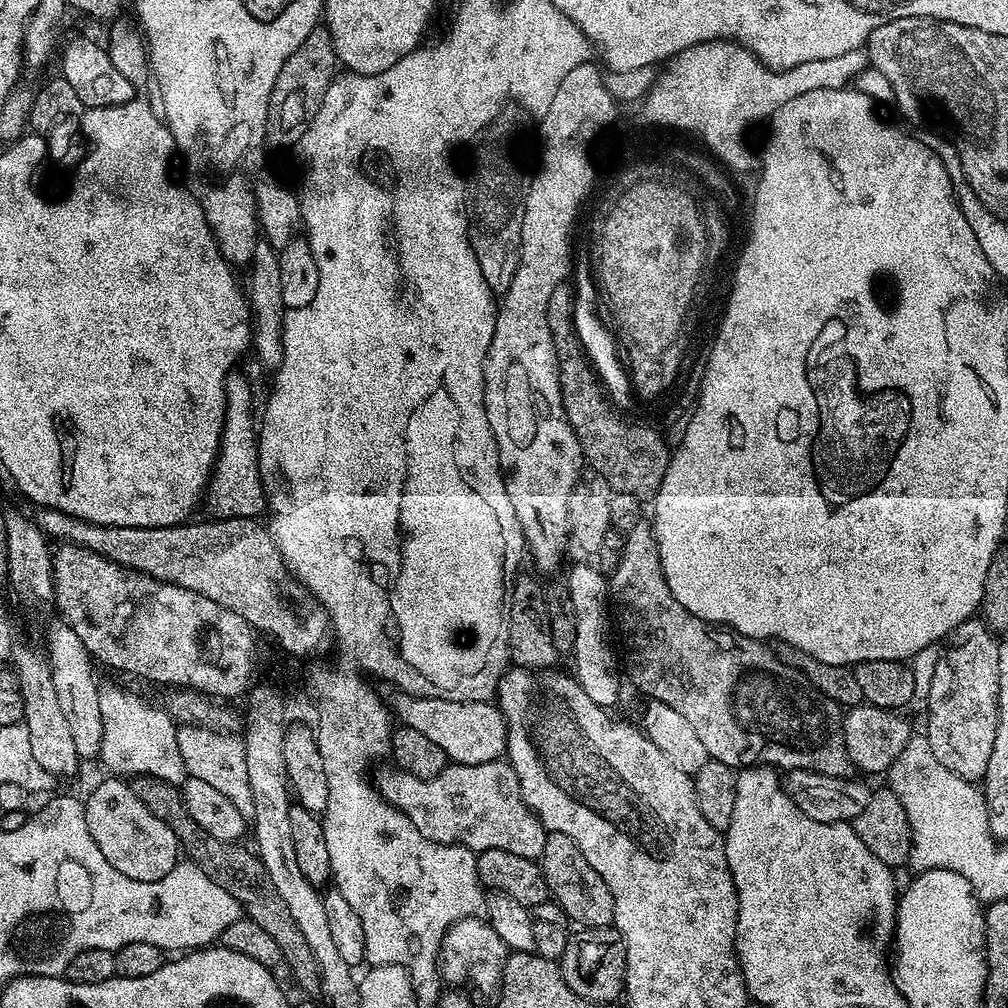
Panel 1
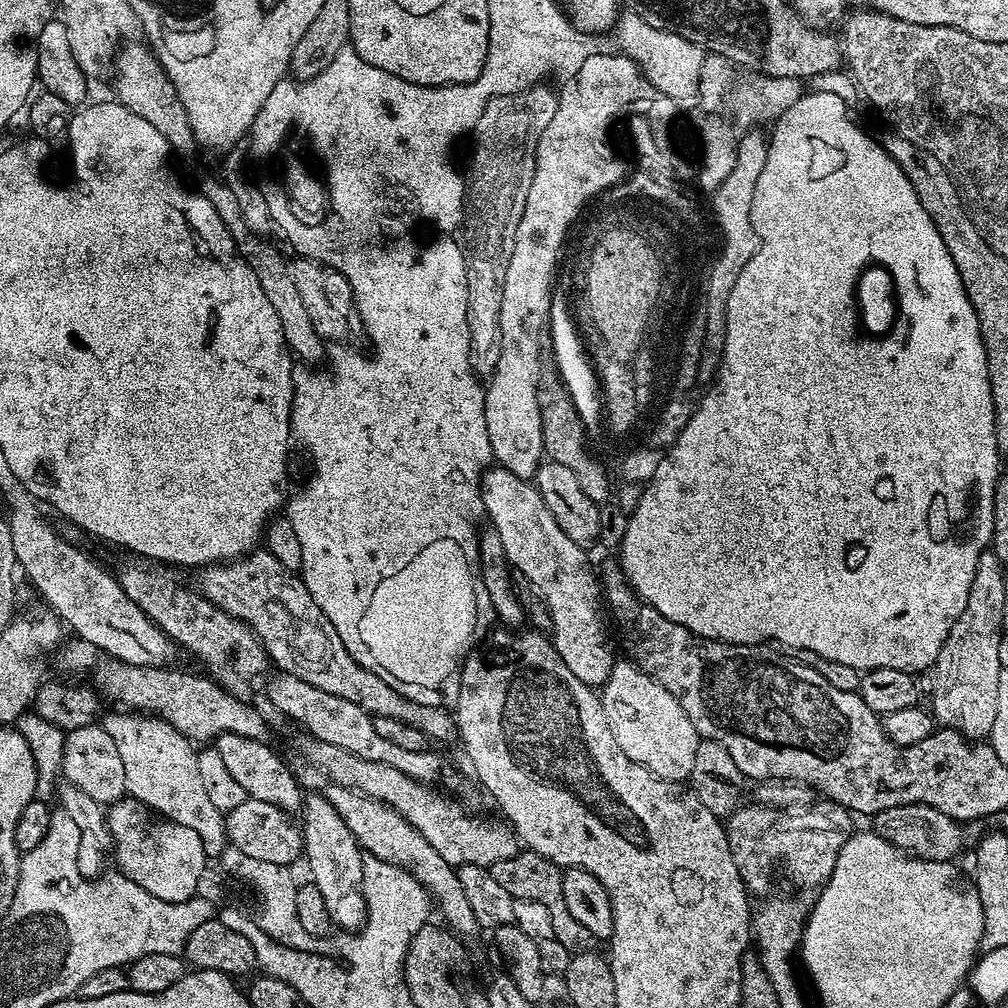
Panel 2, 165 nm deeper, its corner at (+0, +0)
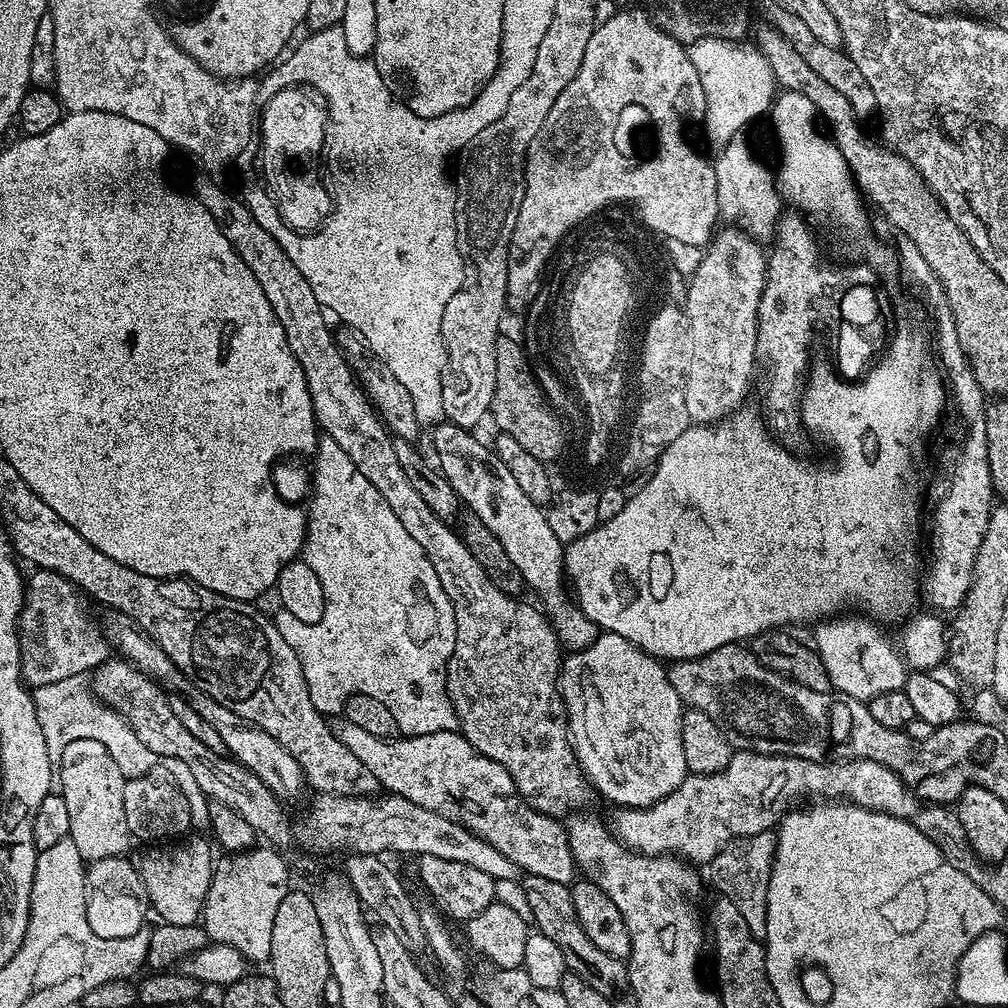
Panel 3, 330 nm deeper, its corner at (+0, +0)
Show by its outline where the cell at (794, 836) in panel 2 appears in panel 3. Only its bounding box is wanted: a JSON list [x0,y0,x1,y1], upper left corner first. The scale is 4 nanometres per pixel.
[707,831,776,938]

